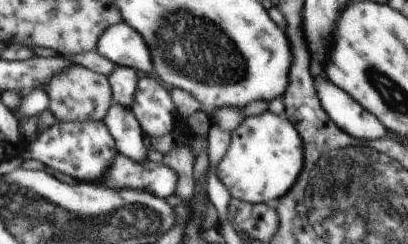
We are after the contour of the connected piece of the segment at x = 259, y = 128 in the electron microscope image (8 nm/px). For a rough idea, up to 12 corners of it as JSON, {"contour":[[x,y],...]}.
{"contour":[[267,110],[234,131],[219,180],[275,208],[301,177],[304,143]]}

